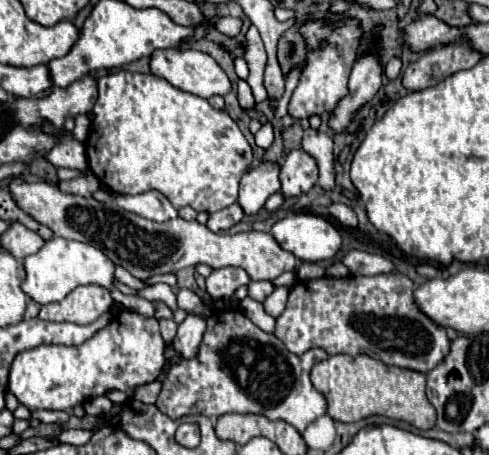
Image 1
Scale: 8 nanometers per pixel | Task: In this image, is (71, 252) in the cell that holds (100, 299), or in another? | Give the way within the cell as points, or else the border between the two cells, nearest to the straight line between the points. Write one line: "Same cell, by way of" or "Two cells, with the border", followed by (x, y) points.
Two cells, with the border (42, 305), (62, 301), (76, 287), (91, 284), (101, 285), (109, 289), (115, 302)

